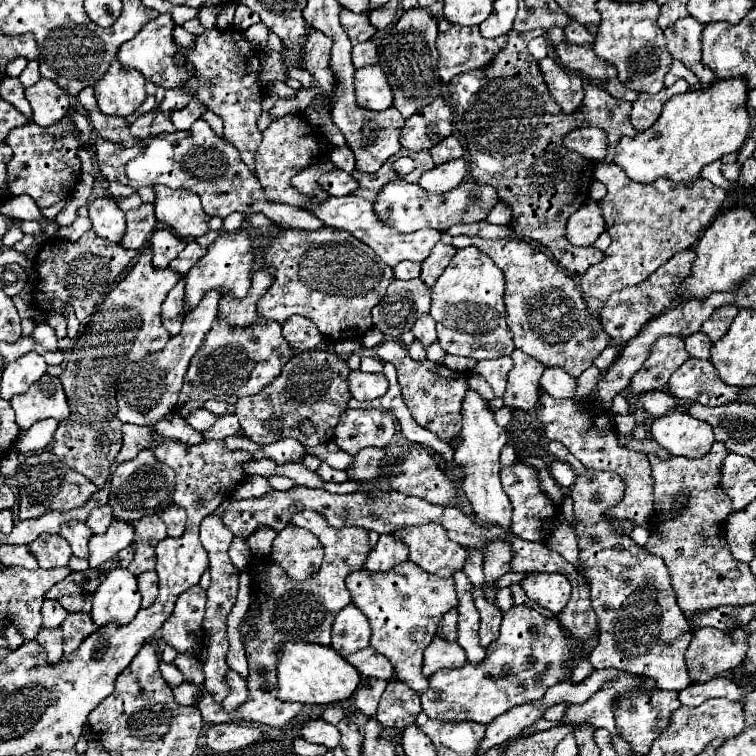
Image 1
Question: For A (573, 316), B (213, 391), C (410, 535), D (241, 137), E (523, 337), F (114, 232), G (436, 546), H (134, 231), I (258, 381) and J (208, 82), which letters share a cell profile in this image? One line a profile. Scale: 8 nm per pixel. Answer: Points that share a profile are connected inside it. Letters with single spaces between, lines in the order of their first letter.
A E
B I
C G
D J
F
H

